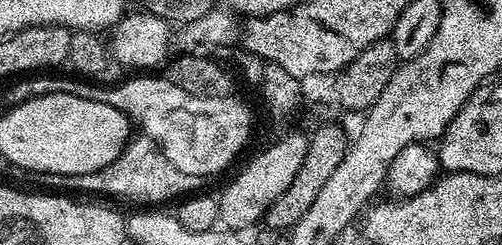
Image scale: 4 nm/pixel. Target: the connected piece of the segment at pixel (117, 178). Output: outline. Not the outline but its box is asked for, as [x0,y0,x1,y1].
[34,140,185,208]

